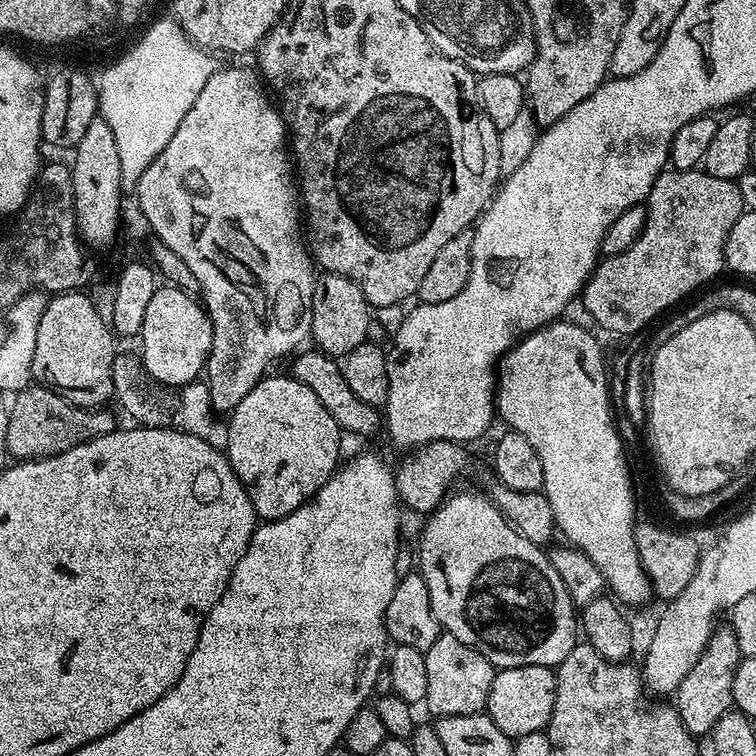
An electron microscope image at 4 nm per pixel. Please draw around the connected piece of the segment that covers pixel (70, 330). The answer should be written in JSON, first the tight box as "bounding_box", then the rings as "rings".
{"bounding_box":[32,290,118,408],"rings":[[[73,290],[53,295],[51,299],[49,299],[46,310],[42,314],[42,322],[38,322],[38,342],[34,342],[32,374],[37,385],[51,388],[53,392],[58,393],[62,398],[66,398],[71,404],[77,404],[79,408],[99,408],[107,405],[109,403],[107,400],[111,401],[114,396],[114,378],[111,377],[111,370],[112,360],[117,356],[118,347],[116,347],[115,342],[117,343],[117,341],[114,339],[114,333],[110,327],[109,321],[106,319],[105,313],[103,316],[103,314],[96,309],[95,302],[92,301],[90,297],[84,295],[88,294],[80,290]]]}

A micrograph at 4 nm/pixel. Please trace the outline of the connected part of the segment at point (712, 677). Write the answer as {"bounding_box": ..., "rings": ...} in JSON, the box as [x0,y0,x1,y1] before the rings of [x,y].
{"bounding_box":[674,626,741,738],"rings":[[[720,626],[712,633],[710,642],[706,642],[706,650],[690,666],[690,674],[682,678],[674,693],[674,707],[682,718],[682,726],[690,730],[697,738],[707,737],[712,731],[714,722],[722,718],[722,714],[733,711],[732,695],[734,694],[734,670],[741,662],[738,638],[731,627]]]}

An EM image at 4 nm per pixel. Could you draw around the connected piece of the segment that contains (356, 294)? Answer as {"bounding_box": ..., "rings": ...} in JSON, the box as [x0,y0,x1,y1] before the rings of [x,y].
{"bounding_box":[311,272,374,357],"rings":[[[333,272],[317,275],[313,286],[312,310],[311,339],[316,339],[315,347],[328,356],[346,357],[354,346],[369,339],[368,327],[372,324],[374,312],[360,287],[350,282],[350,278]]]}

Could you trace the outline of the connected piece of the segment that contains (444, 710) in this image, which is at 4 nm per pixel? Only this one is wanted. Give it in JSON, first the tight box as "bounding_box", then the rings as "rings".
{"bounding_box":[424,631,497,717],"rings":[[[441,631],[440,636],[424,653],[426,658],[426,698],[424,704],[433,712],[433,717],[474,716],[488,707],[490,686],[497,669],[481,652],[458,642],[454,634]]]}

